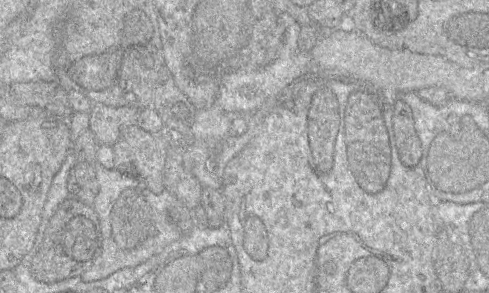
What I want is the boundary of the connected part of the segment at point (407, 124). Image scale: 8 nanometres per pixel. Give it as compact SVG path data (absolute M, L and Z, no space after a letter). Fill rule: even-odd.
M402 100L393 105L393 132L400 161L417 168L422 156L421 141L416 133L411 108Z

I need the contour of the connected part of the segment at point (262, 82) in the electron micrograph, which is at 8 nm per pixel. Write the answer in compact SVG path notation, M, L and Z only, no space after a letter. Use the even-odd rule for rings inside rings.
M278 13L279 22L284 27L284 36L278 56L267 66L252 71L236 71L225 75L220 82L215 105L226 112L243 113L250 115L261 108L268 98L279 97L280 92L302 76L306 71L313 69L310 52L302 51L298 46L301 26L287 13Z

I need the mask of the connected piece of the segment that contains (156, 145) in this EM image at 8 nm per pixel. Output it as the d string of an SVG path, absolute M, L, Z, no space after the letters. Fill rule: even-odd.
M132 125L122 133L118 141L112 146L114 169L141 180L152 193L160 194L165 190L163 170L167 151L173 143L176 143L176 138L175 133L166 130L160 134L151 134L138 125Z

